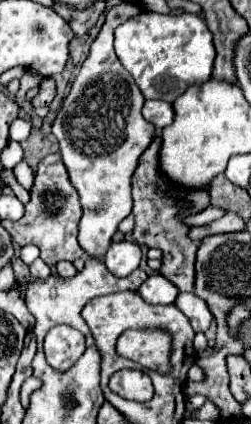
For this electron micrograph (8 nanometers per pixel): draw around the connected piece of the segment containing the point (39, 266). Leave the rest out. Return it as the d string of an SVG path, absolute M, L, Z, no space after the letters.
M36 259L36 261L30 265L30 277L32 277L32 281L36 281L36 279L46 281L50 275L52 275L52 271L50 271L50 267L48 267L42 259Z

